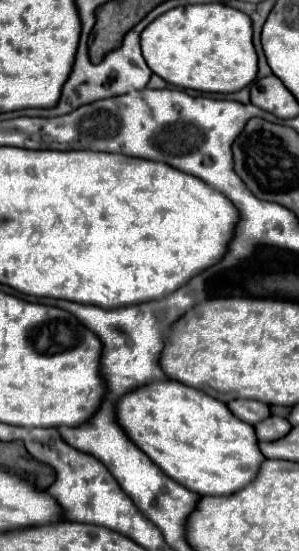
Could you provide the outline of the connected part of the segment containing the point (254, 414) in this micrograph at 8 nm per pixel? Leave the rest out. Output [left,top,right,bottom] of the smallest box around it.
[228,400,272,426]

